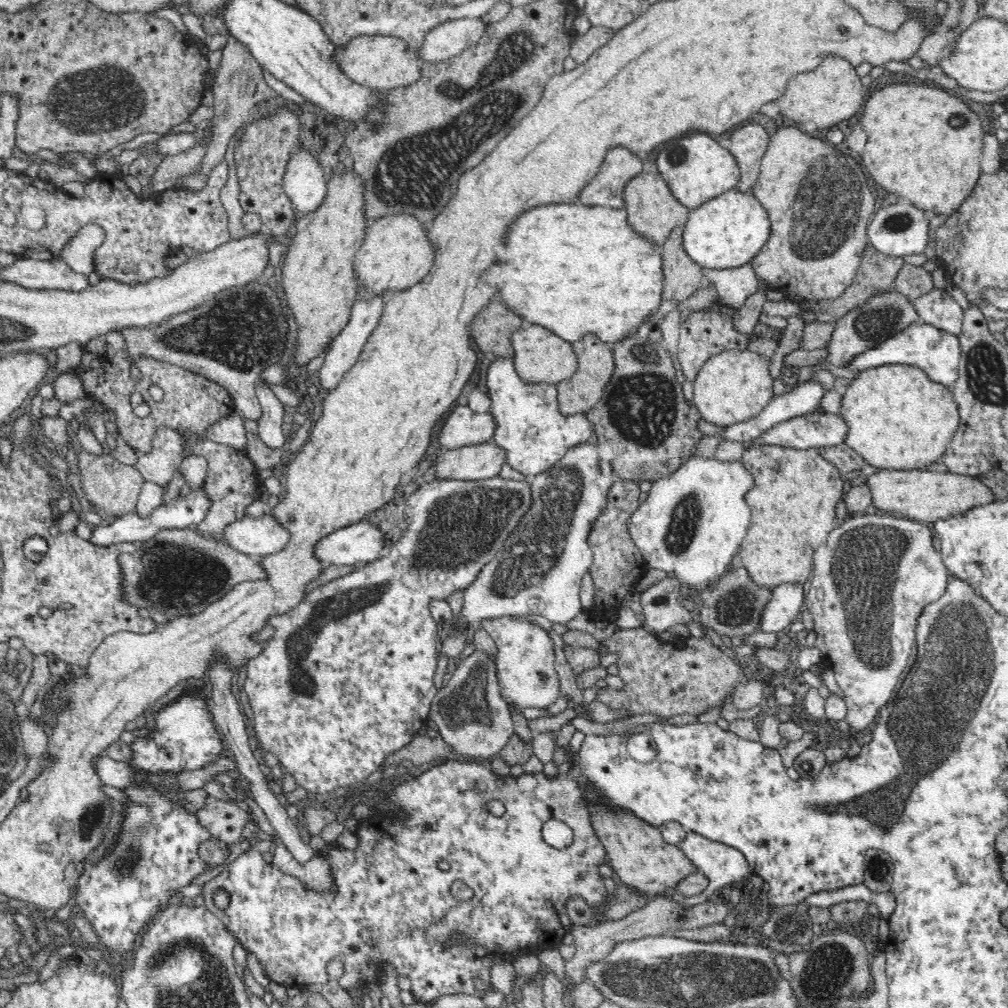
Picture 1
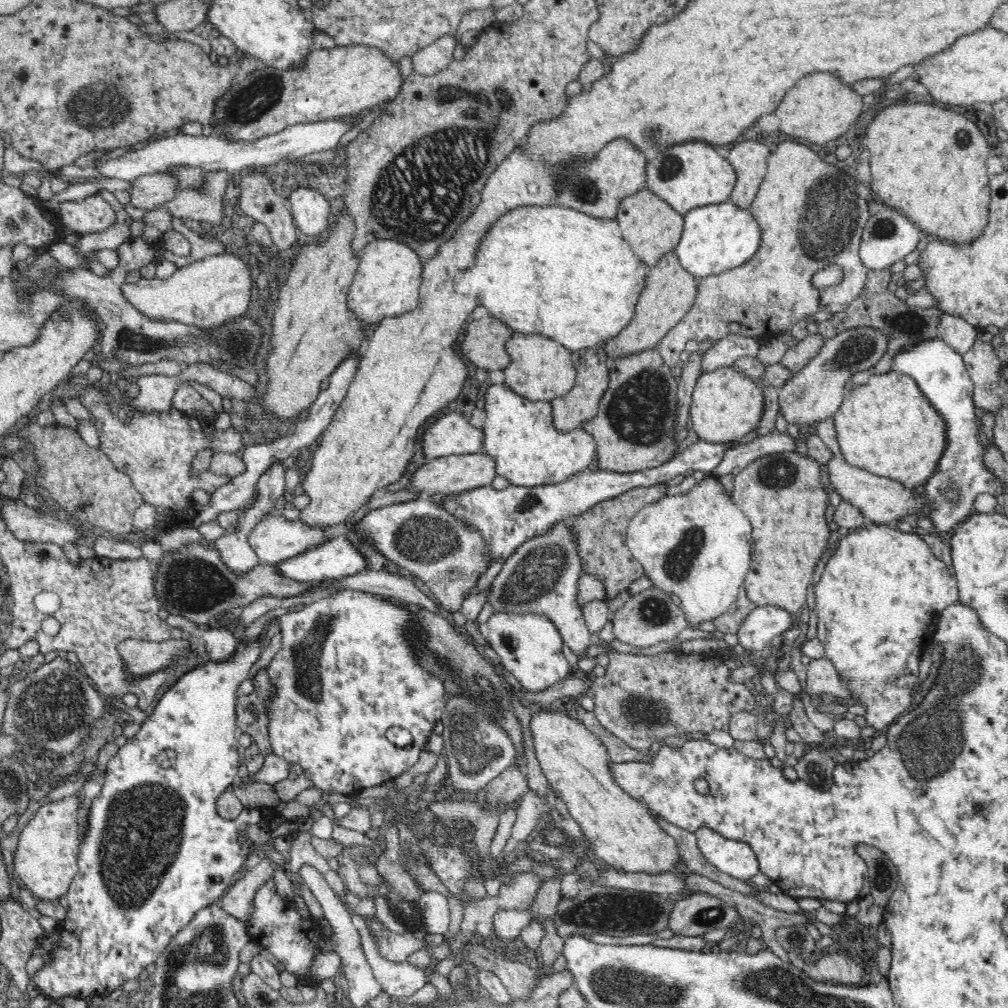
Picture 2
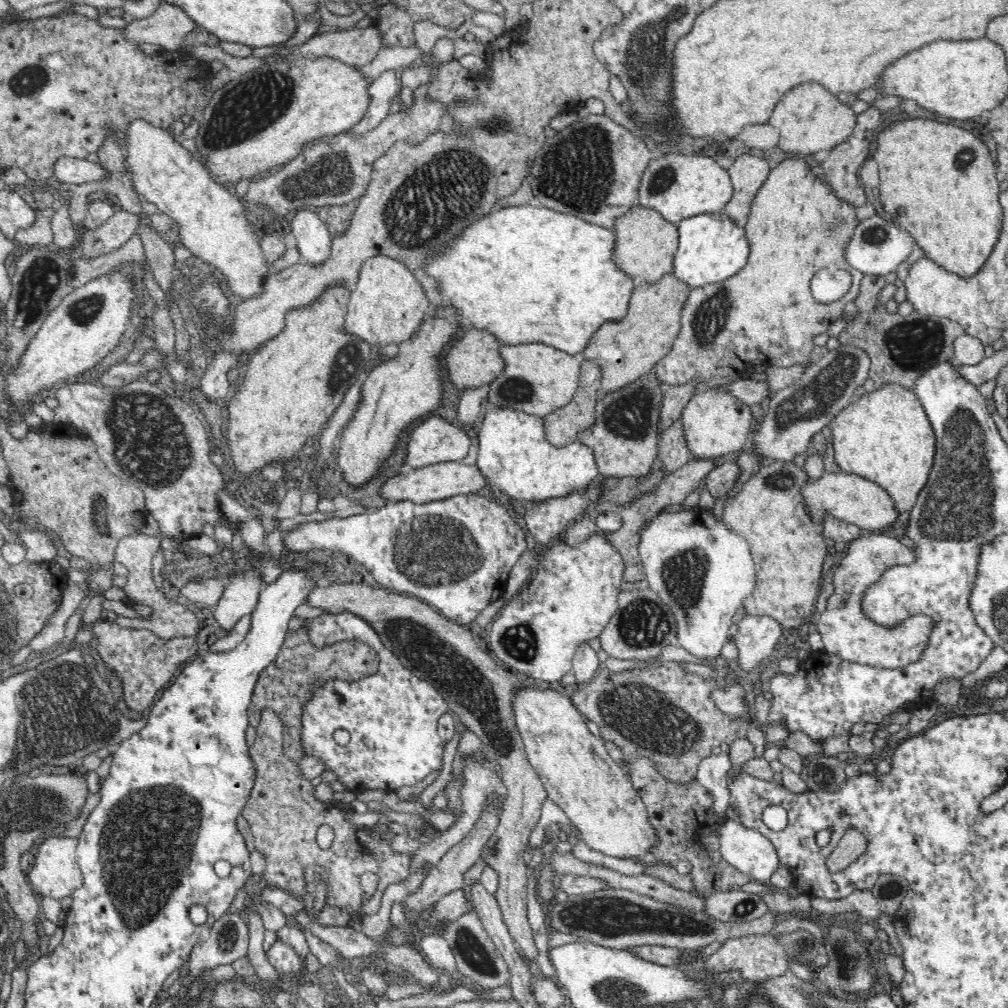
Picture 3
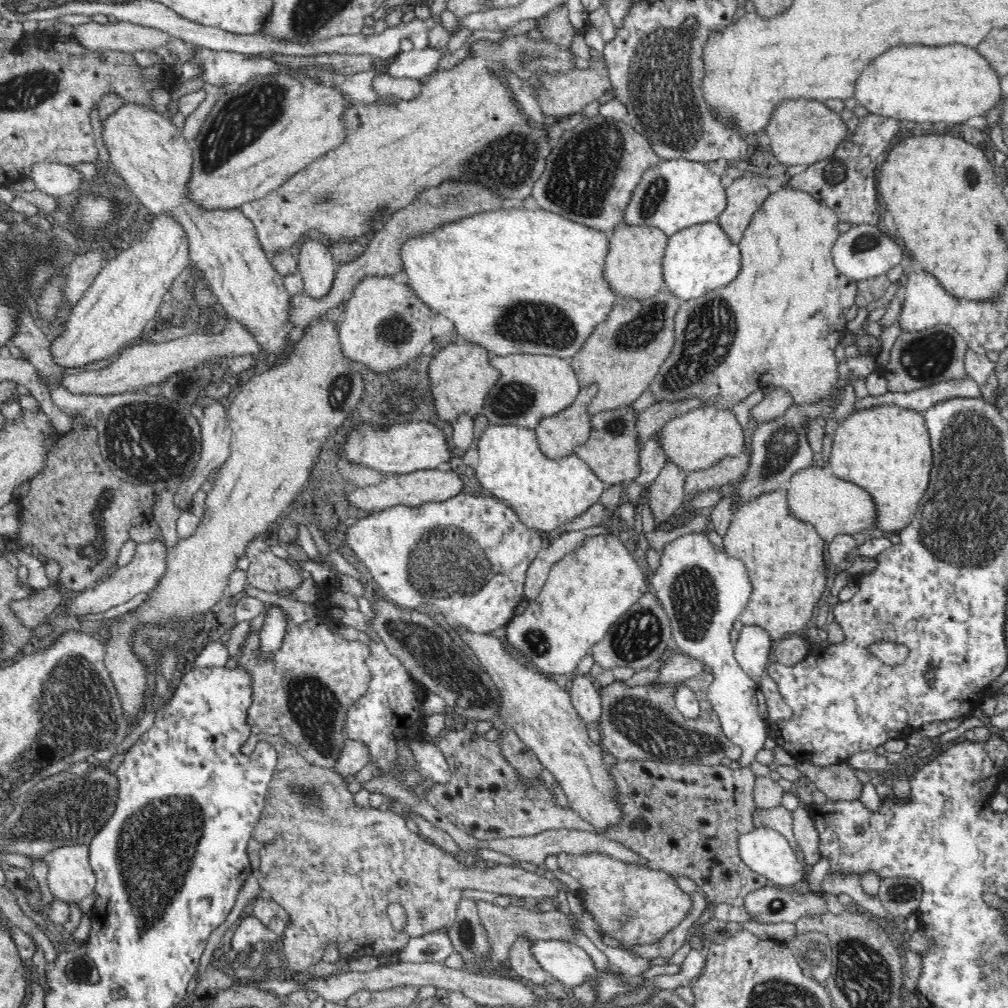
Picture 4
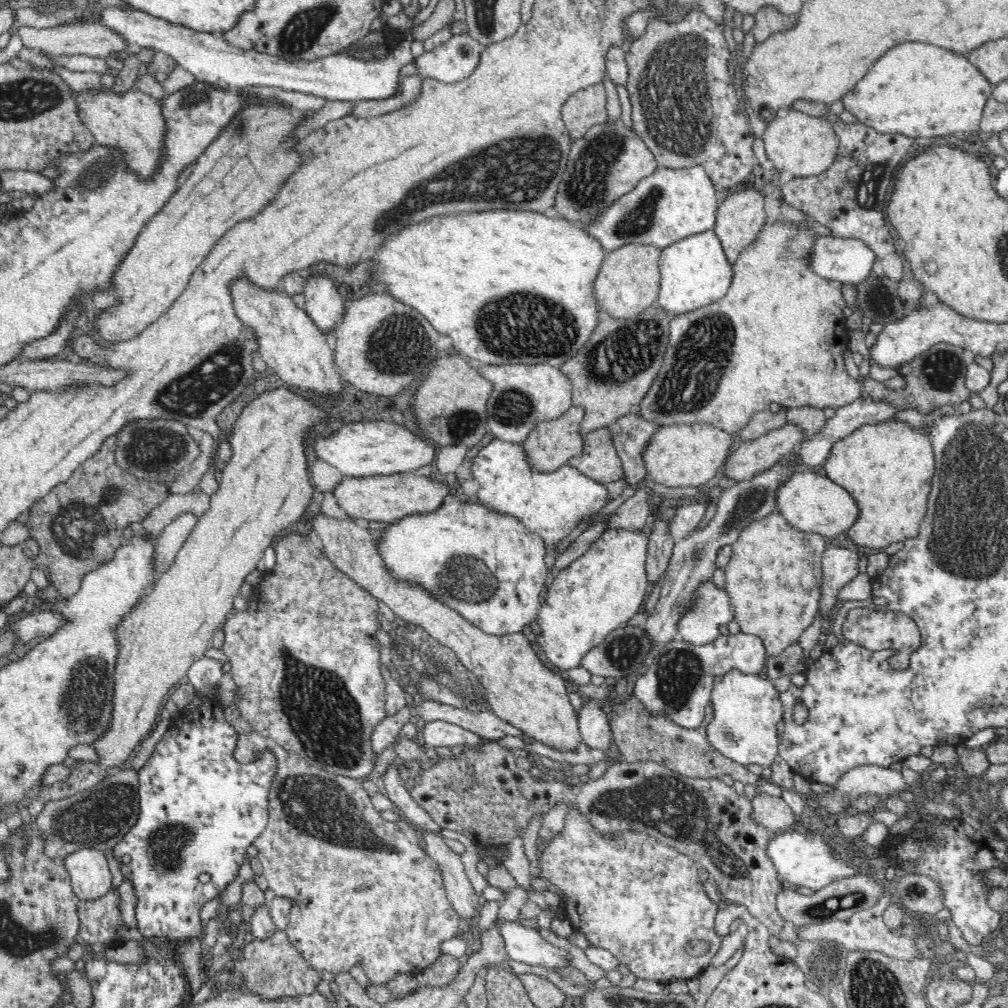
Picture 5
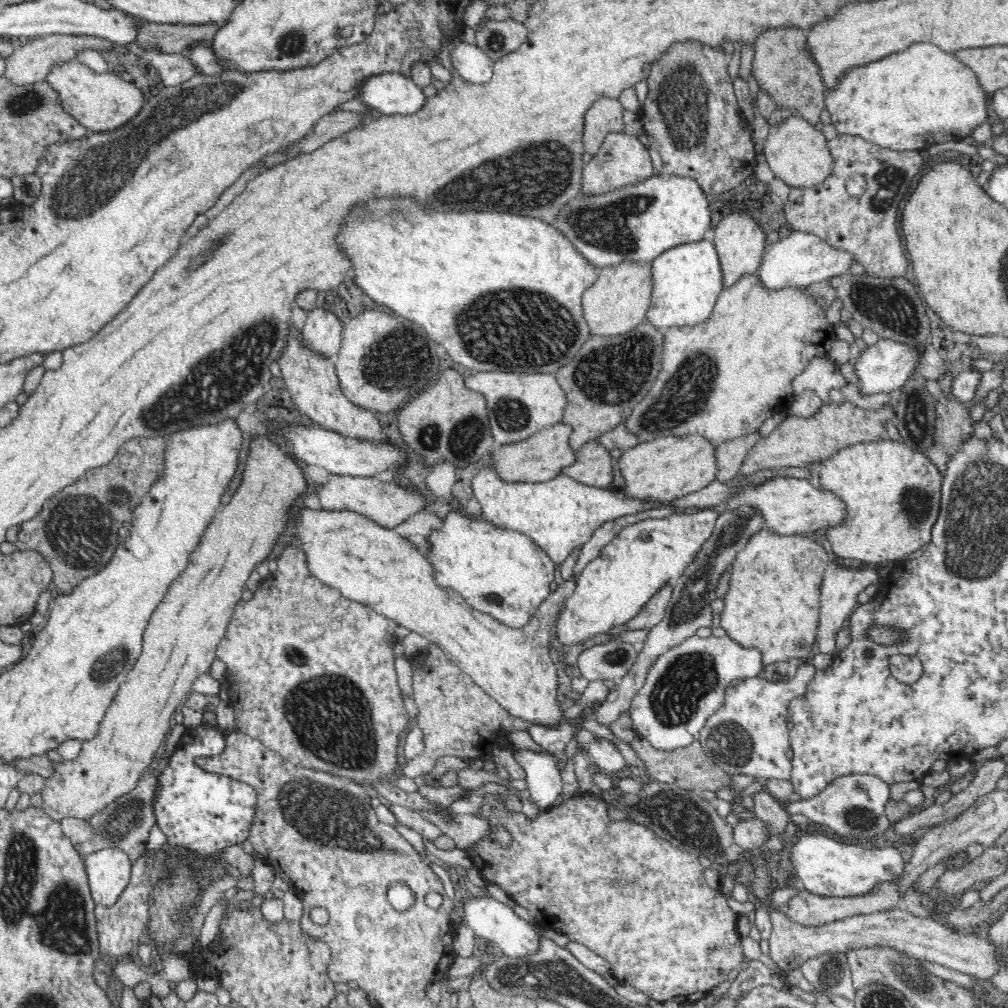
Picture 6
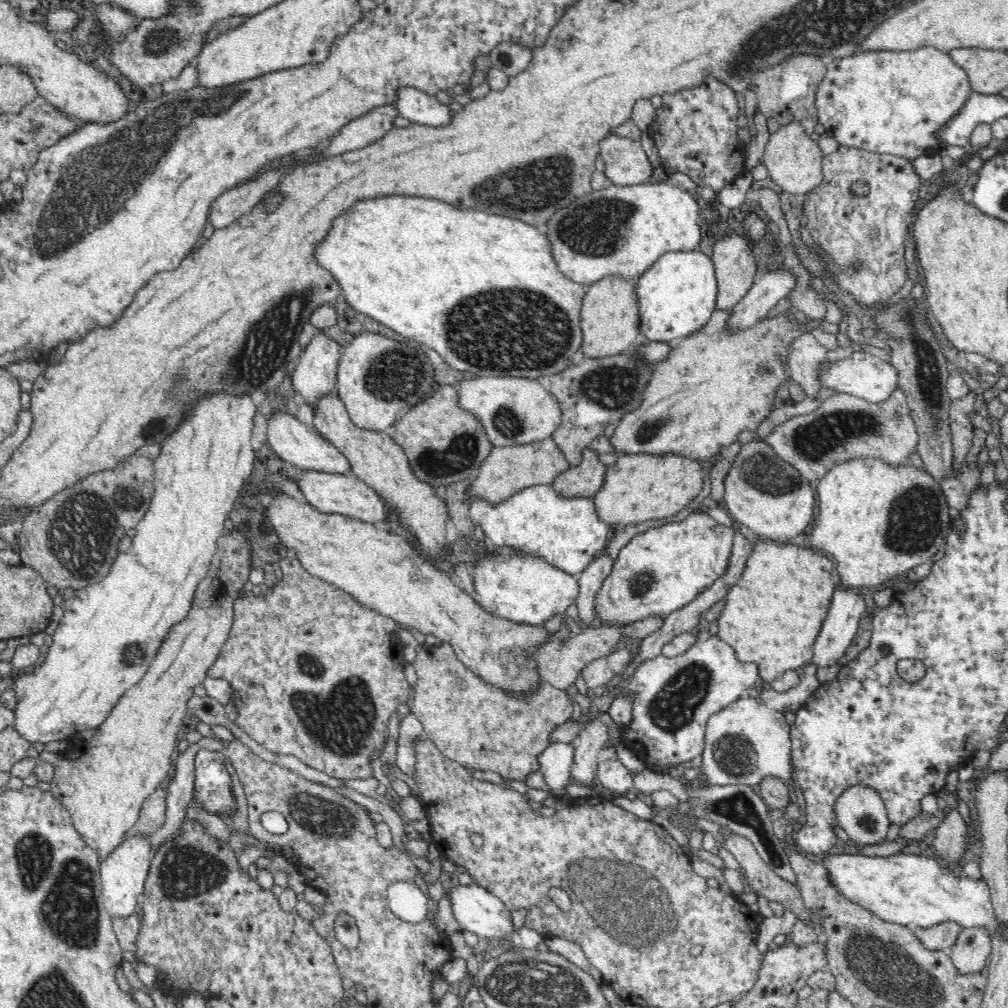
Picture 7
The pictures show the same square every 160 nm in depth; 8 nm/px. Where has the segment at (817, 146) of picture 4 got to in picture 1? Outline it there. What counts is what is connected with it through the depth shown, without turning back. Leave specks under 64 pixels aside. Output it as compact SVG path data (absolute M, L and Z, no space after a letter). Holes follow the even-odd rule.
M838 56L824 57L821 66L814 71L796 74L790 78L786 92L778 100L780 113L802 124L814 124L818 130L832 126L845 126L846 121L863 108L864 86L850 62Z

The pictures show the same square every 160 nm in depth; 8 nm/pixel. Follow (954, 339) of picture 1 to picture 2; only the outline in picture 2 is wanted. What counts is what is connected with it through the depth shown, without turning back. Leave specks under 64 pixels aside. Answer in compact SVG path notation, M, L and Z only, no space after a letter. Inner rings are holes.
M940 336L904 348L894 356L892 368L911 376L917 382L922 394L946 423L946 450L942 453L934 474L921 488L929 504L927 518L924 518L921 524L932 536L948 540L952 530L960 522L968 520L972 514L977 514L974 509L974 498L978 494L990 494L996 498L1007 487L985 468L982 459L987 446L984 444L984 438L980 436L981 424L976 420L977 409L972 398L974 383L966 370L963 355L948 346Z

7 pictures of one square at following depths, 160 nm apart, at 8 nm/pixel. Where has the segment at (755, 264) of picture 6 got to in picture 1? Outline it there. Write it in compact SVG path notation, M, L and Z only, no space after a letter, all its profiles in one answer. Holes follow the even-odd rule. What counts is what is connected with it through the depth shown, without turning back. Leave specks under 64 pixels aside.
M743 123L733 129L728 150L735 156L741 172L736 186L740 192L748 192L758 180L768 143L766 129L757 123Z

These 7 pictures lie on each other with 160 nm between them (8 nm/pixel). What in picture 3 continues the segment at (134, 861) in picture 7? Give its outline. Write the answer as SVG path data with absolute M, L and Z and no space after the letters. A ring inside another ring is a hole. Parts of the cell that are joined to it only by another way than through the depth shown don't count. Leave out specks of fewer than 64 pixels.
M50 837L36 844L30 856L31 865L28 870L31 888L40 897L50 897L60 901L83 886L84 877L76 862L77 839L71 837Z

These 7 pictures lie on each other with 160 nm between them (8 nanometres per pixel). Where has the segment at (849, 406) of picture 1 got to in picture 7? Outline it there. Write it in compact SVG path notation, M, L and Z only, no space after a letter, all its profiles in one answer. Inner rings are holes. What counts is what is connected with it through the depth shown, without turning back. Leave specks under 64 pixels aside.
M852 457L852 460L846 460L846 462L840 462L840 464L834 466L830 470L830 473L827 473L820 480L820 484L818 484L817 487L817 493L819 500L818 516L815 517L814 527L803 542L808 545L809 548L812 548L812 550L820 552L820 554L825 555L832 561L834 560L834 562L836 562L839 582L843 588L850 588L860 593L862 590L877 591L885 588L890 580L904 577L906 572L910 572L912 568L916 568L916 566L928 562L928 560L933 560L932 558L934 558L938 552L943 550L945 541L949 538L951 532L952 519L950 515L948 515L950 507L946 502L944 493L942 493L940 486L936 484L936 481L930 477L928 472L918 470L913 464L892 467L892 465L886 465L885 462L882 462L882 460L878 460L877 458Z

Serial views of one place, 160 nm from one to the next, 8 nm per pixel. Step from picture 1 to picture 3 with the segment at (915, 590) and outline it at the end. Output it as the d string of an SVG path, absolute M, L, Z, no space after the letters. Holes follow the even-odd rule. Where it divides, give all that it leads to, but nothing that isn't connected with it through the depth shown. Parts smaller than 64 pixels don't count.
M888 531L863 533L857 540L850 542L846 552L837 558L838 568L833 576L834 592L827 600L827 607L824 612L814 616L815 626L823 640L822 649L826 653L832 653L845 661L855 662L858 665L870 665L882 669L898 669L915 663L924 652L928 644L931 620L925 614L914 614L902 620L898 626L880 626L872 622L861 609L863 592L872 586L885 570L898 565L910 565L915 559L914 549L903 546L896 540L893 534Z

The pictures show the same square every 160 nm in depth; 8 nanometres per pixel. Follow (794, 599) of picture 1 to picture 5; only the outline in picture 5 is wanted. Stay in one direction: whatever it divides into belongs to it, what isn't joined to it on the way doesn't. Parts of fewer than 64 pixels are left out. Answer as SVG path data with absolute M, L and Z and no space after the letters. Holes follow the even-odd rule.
M720 634L706 646L696 646L682 638L676 638L658 648L648 666L635 679L630 692L643 704L647 714L663 716L680 728L694 729L705 722L706 706L711 704L714 676L718 678L718 674L726 674L728 670L763 675L766 658L762 639L753 634Z

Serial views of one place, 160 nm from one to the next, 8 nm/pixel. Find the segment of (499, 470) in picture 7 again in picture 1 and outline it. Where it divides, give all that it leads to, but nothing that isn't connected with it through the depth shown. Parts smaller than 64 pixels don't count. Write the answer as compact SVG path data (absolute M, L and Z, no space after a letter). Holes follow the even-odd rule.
M586 334L573 342L573 349L577 356L578 368L572 378L562 380L556 385L558 407L562 415L578 415L590 411L602 398L602 392L615 369L611 344L602 342L593 334Z

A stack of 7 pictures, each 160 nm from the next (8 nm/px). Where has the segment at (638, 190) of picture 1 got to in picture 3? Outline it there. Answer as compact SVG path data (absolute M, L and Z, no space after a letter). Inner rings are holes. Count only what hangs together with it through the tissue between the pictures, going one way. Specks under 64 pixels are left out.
M636 203L626 215L617 218L614 233L614 262L622 272L629 274L637 282L652 284L652 282L658 282L664 274L673 272L673 260L679 245L679 234L676 223L668 222L656 210L646 209L646 207L642 207L642 205Z

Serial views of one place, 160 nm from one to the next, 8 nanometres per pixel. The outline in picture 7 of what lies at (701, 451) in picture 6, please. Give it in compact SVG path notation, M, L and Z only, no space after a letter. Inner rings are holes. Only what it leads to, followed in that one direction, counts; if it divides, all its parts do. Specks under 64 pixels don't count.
M672 453L619 455L614 464L607 466L604 486L593 496L598 518L612 528L622 529L678 514L707 489L699 462Z

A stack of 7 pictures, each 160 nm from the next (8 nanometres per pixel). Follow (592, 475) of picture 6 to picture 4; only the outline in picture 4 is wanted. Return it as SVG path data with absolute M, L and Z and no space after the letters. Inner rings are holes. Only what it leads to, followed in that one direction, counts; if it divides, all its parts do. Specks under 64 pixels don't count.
M632 406L596 414L591 418L592 426L587 442L574 450L574 455L579 456L604 485L624 484L636 479L640 474L641 446L636 418L638 413Z

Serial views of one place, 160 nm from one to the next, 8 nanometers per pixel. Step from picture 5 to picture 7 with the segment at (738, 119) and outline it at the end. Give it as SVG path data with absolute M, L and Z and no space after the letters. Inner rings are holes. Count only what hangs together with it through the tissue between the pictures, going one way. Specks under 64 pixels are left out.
M708 77L696 88L678 90L672 94L662 96L662 105L655 110L656 118L652 124L651 132L654 135L654 143L658 148L663 166L669 171L686 174L694 184L700 188L712 188L715 194L726 184L732 184L737 178L743 176L747 170L745 164L745 146L738 137L738 100L736 93L723 82Z

